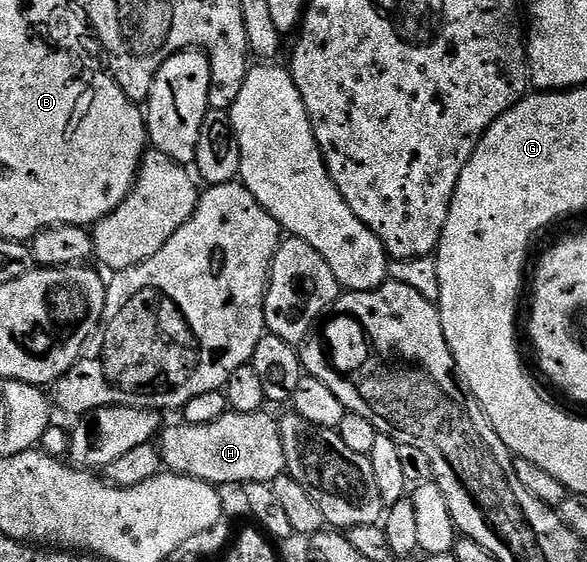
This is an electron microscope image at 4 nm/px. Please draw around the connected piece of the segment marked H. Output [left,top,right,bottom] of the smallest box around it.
[157,410,287,486]

